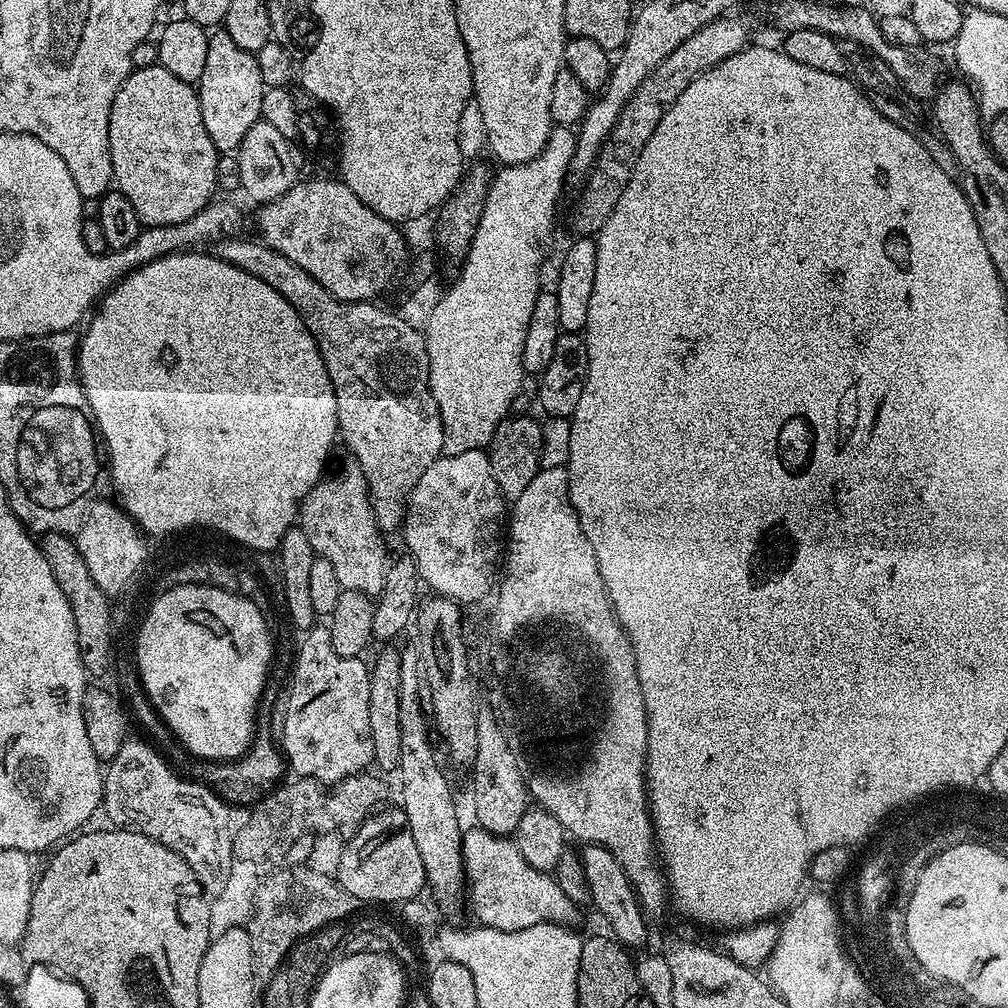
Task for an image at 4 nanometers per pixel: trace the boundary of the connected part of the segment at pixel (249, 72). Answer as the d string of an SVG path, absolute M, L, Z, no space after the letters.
M213 31L208 37L206 67L202 70L198 95L202 106L202 126L206 126L206 134L210 134L210 142L214 142L217 153L235 153L246 130L262 118L260 111L264 89L256 53L242 50L242 46L237 46L228 32Z

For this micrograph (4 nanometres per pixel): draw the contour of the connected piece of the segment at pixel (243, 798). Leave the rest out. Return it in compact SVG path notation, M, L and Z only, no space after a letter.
M131 674L124 680L124 692L123 695L128 695L127 703L130 705L130 712L133 717L136 716L140 719L142 727L148 731L147 739L151 741L153 745L181 773L188 774L191 769L195 773L195 777L202 777L203 783L209 785L213 792L220 797L221 800L227 802L229 805L235 806L235 804L246 804L246 806L252 806L257 801L263 799L272 789L285 779L284 768L286 772L286 760L282 755L281 749L278 747L278 740L272 737L272 724L268 720L261 719L259 723L255 725L254 735L252 743L247 752L243 756L229 760L227 762L208 762L205 763L203 759L197 758L189 754L183 747L178 746L177 741L174 739L171 730L169 730L164 719L160 717L159 712L156 711L155 706L152 705L152 701L148 699L143 684L140 683L139 675Z

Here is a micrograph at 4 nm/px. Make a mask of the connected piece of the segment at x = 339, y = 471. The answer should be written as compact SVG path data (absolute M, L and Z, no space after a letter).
M344 454L334 464L301 502L298 526L304 531L306 538L310 538L310 546L314 546L317 557L334 566L334 574L338 574L341 589L358 590L376 598L383 590L390 565L390 557L388 558L388 552L384 549L386 536L380 531L374 518L366 478L356 457Z

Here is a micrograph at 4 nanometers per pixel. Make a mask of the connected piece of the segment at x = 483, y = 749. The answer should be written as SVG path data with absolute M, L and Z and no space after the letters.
M481 711L478 715L478 750L472 772L472 808L476 811L475 823L495 836L511 837L516 831L522 814L530 807L530 795L525 769L520 769L520 760L514 749L508 745L505 725L490 713Z

